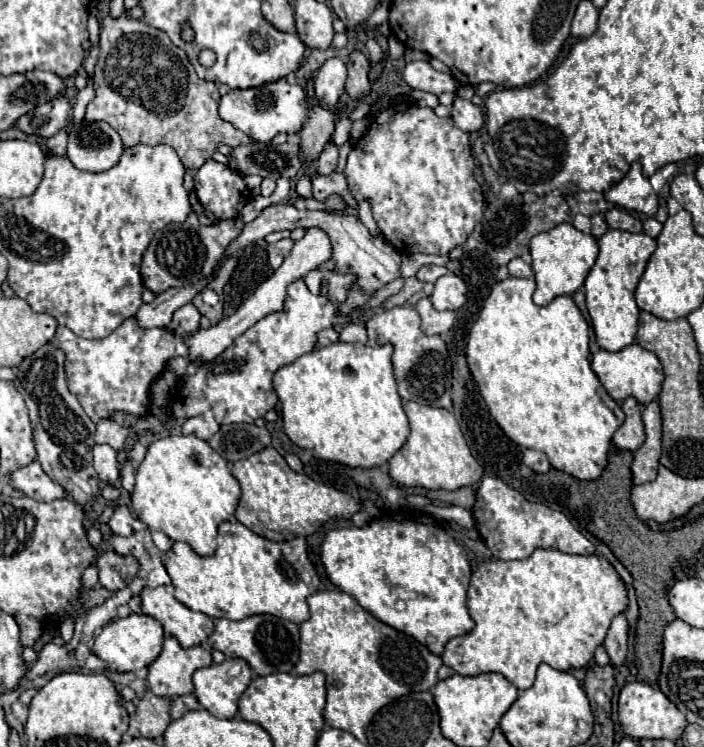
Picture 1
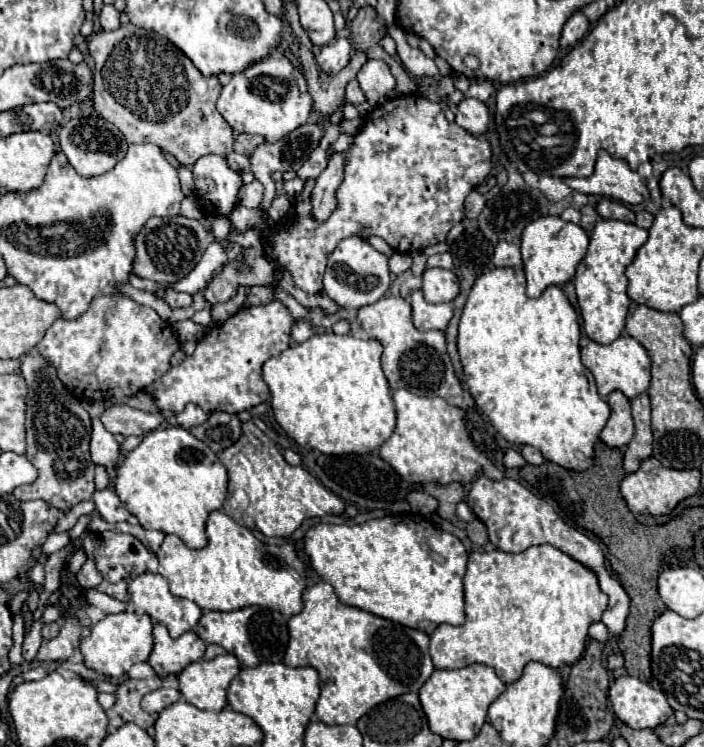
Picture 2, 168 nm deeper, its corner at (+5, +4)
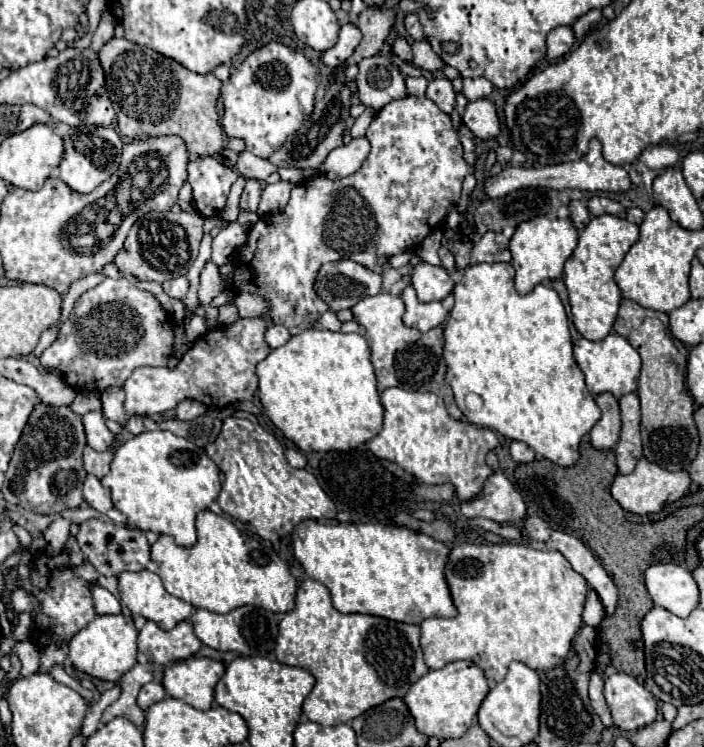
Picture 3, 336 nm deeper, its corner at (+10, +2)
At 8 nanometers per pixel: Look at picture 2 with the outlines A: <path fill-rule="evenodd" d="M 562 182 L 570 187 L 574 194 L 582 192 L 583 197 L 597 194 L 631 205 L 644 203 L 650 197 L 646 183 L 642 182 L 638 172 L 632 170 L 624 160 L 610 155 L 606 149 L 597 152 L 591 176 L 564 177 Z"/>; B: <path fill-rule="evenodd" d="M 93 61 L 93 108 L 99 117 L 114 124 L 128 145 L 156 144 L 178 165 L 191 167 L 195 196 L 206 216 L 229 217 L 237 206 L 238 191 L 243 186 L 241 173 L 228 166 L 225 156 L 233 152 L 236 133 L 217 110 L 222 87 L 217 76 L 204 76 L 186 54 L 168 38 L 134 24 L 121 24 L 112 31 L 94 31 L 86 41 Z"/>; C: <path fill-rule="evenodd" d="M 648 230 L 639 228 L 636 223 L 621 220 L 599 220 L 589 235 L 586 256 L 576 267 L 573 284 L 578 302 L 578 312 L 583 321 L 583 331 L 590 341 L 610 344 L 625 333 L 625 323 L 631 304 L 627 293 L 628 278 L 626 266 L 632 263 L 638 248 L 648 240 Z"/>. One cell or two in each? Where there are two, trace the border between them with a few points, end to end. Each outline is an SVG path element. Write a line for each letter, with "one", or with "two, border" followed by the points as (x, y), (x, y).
A: one
B: two, border (224, 157), (217, 153), (206, 153), (190, 166)
C: one

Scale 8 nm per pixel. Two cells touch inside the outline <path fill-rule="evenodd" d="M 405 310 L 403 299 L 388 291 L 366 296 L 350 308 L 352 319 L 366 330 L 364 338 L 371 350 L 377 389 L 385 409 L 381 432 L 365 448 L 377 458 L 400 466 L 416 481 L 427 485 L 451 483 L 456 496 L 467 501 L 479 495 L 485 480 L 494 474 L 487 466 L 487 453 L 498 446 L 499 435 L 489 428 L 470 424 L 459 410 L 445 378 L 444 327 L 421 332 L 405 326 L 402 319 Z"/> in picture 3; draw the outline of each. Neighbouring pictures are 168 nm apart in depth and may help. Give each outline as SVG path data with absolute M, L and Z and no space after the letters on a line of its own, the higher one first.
M381 291L376 296L366 296L350 308L352 319L364 326L365 335L371 350L371 363L377 377L378 392L398 387L412 392L434 392L444 400L449 415L456 420L464 419L464 414L455 402L454 394L445 374L447 361L443 356L445 344L444 327L436 326L428 332L405 326L402 316L406 310L400 296Z
M392 387L385 389L383 393L380 393L380 397L383 409L385 409L383 427L381 429L381 432L379 432L379 434L377 434L375 438L369 440L369 442L366 443L365 448L369 449L369 451L373 455L377 456L377 458L380 458L382 460L389 460L389 462L393 462L395 463L395 465L400 466L406 474L410 474L416 481L421 481L421 483L427 485L451 483L455 488L456 496L461 501L470 500L470 498L475 498L475 496L481 493L481 489L483 487L483 483L485 483L485 480L487 480L489 476L492 476L494 474L494 470L487 466L487 453L498 446L499 435L497 435L496 431L491 431L489 430L489 428L475 426L466 421L466 419L456 420L455 418L452 418L452 416L449 415L444 400L442 400L442 398L437 396L437 394L435 394L434 392L412 392L410 390L405 390L404 388Z

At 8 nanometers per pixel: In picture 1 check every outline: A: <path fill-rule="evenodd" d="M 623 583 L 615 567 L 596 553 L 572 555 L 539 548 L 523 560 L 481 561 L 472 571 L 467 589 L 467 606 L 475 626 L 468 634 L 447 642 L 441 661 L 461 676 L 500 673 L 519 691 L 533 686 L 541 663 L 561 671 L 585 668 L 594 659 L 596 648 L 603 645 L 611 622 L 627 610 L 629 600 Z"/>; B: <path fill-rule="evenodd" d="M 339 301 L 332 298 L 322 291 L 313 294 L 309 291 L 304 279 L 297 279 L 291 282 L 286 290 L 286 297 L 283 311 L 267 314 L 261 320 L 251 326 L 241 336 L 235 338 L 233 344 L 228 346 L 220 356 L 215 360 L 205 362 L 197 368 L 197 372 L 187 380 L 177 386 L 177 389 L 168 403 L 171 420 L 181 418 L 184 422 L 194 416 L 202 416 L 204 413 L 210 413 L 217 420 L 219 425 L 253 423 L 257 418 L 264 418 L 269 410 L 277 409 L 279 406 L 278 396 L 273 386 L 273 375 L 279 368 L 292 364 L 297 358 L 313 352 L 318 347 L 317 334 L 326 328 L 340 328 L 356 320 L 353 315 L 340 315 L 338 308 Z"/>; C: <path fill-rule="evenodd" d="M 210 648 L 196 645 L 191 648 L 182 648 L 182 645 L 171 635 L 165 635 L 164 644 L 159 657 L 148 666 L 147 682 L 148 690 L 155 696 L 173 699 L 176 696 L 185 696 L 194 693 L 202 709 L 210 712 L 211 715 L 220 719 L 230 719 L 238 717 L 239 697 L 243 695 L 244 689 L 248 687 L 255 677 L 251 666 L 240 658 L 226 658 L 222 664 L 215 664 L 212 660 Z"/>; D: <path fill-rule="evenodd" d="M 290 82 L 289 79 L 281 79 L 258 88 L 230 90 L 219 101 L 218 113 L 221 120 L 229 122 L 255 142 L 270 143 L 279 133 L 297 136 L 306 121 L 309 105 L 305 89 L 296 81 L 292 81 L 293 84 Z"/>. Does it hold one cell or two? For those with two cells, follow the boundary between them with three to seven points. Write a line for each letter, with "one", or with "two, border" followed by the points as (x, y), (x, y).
A: one
B: one
C: two, border (213, 663), (206, 667), (200, 667), (192, 674), (191, 679), (194, 692)
D: one

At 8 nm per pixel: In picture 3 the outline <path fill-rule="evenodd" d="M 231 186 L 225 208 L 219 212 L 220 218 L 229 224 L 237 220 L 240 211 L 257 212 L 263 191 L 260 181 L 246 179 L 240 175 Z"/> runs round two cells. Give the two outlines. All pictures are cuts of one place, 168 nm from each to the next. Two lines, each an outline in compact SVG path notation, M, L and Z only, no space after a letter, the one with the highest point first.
M238 175L237 180L235 180L234 184L231 185L231 190L229 190L229 196L227 196L227 203L223 211L219 212L220 218L224 219L224 222L235 222L238 218L238 215L241 211L239 208L240 196L243 194L243 190L245 189L245 184L247 183L247 179L244 176Z
M247 179L243 194L240 196L239 208L241 211L257 212L261 195L263 191L263 184L258 180Z

